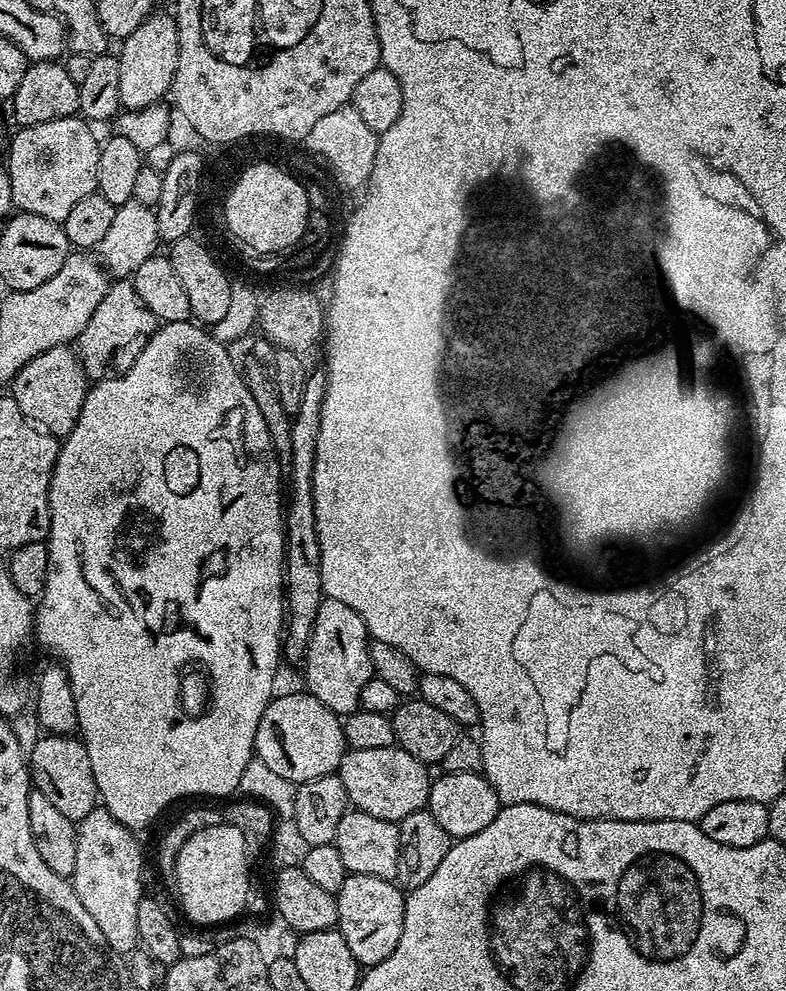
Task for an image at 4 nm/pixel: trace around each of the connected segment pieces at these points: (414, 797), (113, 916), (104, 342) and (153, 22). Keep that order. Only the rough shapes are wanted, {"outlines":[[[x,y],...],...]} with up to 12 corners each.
{"outlines":[[[399,746],[345,751],[353,809],[399,822],[428,802],[429,769]],[[97,806],[70,877],[117,954],[137,951],[144,852]],[[117,279],[74,342],[89,381],[157,327],[131,279]],[[157,10],[119,45],[125,109],[159,104],[178,70],[178,26]]]}

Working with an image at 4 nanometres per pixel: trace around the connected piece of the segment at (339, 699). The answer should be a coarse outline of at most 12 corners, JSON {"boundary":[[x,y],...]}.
{"boundary":[[321,599],[302,669],[341,718],[374,675],[368,627]]}

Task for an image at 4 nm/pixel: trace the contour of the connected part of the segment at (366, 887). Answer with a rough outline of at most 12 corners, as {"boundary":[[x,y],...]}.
{"boundary":[[350,874],[335,893],[338,931],[357,964],[390,958],[405,893]]}

